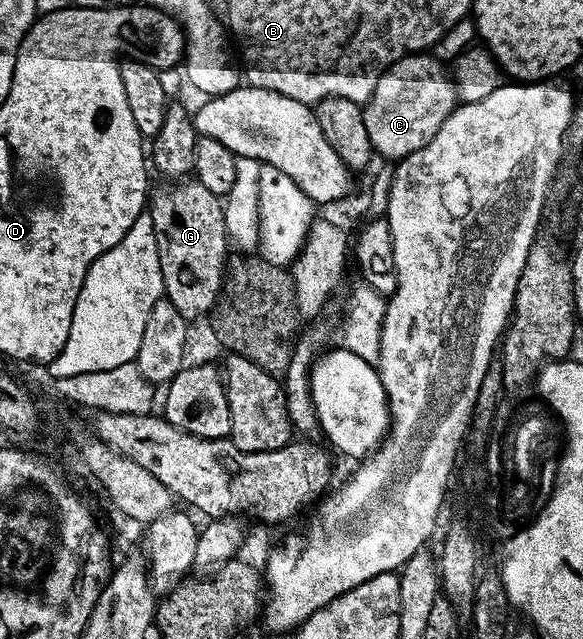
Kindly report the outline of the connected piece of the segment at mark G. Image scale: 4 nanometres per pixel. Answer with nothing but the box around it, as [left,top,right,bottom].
[147,178,231,322]

